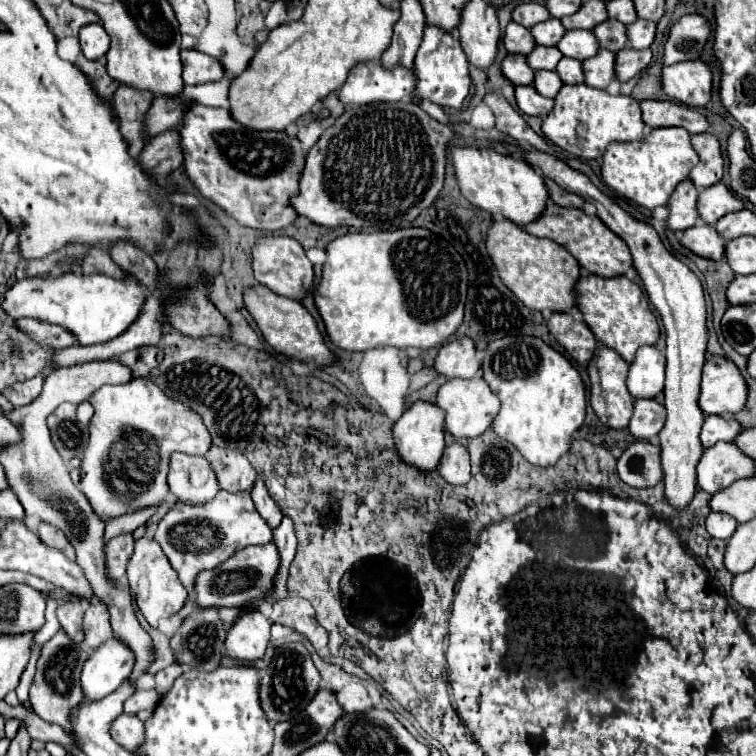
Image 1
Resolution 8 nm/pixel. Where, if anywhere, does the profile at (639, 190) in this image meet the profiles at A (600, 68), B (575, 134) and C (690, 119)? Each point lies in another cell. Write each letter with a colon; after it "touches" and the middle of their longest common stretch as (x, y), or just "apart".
A: apart
B: touches (624, 141)
C: touches (670, 126)

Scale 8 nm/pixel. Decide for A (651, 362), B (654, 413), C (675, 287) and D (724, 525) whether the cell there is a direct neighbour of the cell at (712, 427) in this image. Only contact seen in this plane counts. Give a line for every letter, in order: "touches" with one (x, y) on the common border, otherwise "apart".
A: apart
B: apart
C: touches (699, 433)
D: apart

